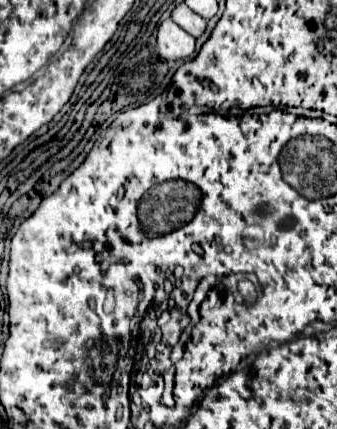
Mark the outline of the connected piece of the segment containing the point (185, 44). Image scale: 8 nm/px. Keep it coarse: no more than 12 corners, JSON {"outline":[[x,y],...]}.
{"outline":[[170,18],[158,28],[158,54],[184,60],[194,54],[194,36]]}

